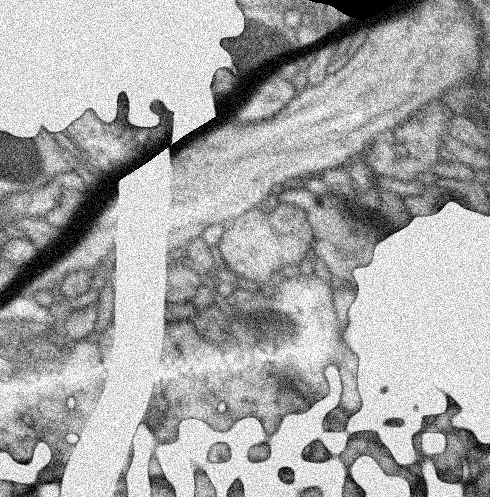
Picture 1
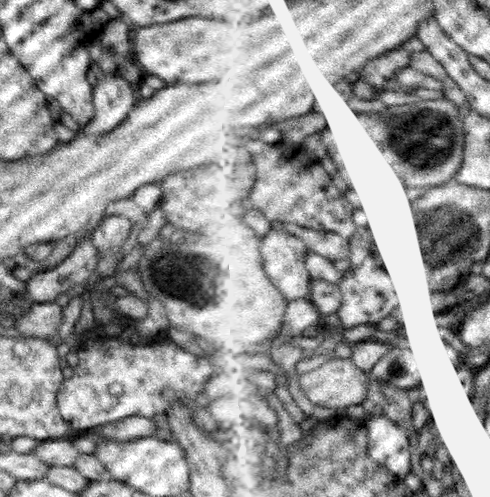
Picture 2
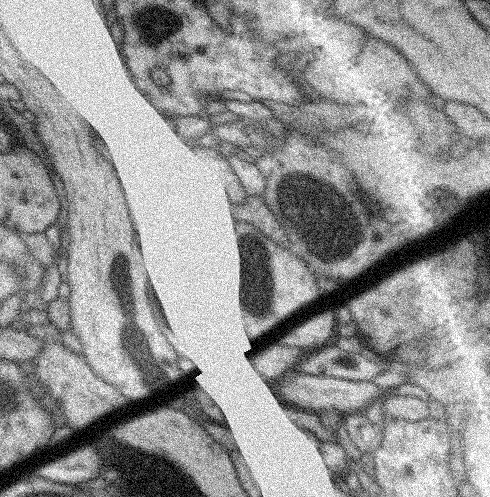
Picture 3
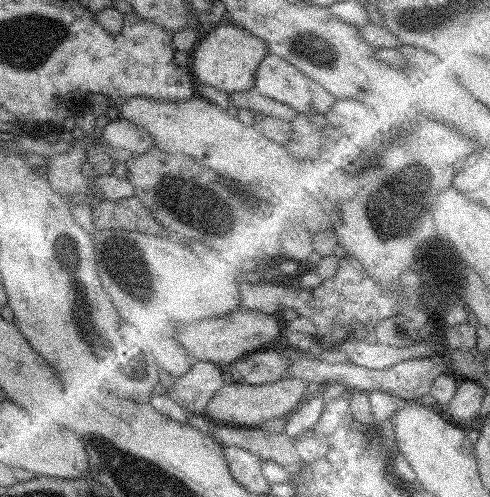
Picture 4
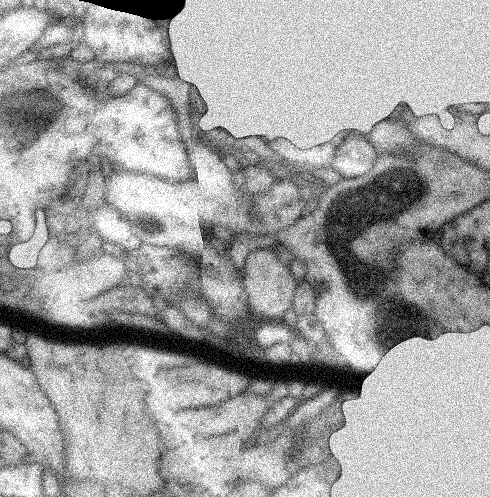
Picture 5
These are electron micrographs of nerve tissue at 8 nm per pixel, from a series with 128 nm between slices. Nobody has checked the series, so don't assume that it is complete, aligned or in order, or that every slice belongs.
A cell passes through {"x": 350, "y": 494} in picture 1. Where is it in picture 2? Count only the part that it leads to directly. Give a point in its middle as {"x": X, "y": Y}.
{"x": 154, "y": 467}

